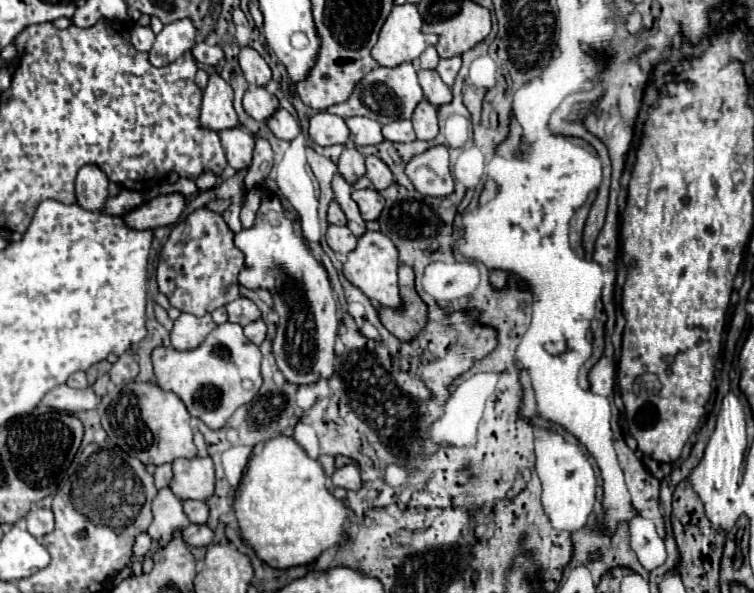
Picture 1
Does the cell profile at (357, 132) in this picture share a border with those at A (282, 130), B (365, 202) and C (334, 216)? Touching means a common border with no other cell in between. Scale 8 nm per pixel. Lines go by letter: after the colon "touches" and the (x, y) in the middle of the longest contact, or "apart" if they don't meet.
A: apart
B: apart
C: apart

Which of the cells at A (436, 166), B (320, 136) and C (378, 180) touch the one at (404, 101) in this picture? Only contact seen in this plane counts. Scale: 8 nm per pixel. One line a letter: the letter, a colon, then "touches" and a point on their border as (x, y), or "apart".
A: apart
B: touches (336, 115)
C: apart

